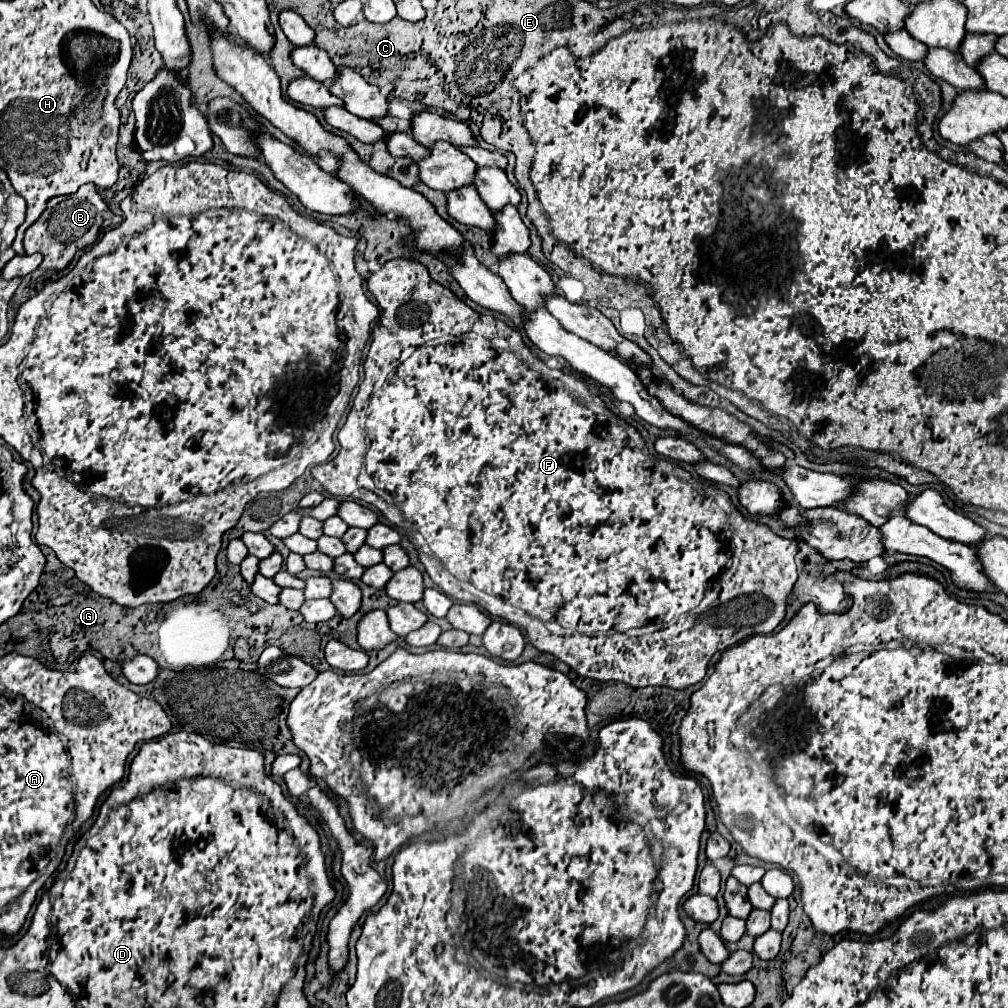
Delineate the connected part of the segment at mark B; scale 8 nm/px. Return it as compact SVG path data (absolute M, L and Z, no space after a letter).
M83 184L75 194L71 196L55 196L47 202L47 210L41 214L37 222L33 222L23 238L25 252L33 254L39 252L43 256L41 270L65 270L75 254L79 250L89 248L93 242L99 240L99 236L105 232L105 228L113 228L121 222L119 216L115 216L109 206L99 196L95 184Z

